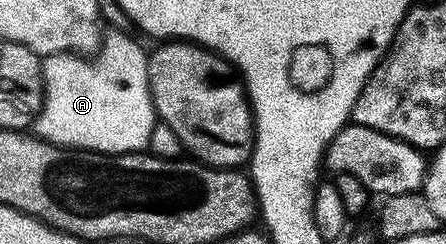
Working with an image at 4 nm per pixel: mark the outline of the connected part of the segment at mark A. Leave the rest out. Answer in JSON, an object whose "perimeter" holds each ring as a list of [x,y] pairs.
{"perimeter":[[[110,35],[105,36],[101,51],[98,52],[93,61],[87,61],[73,53],[69,55],[47,55],[42,64],[44,81],[46,82],[46,100],[42,106],[42,114],[38,116],[36,124],[37,138],[43,139],[46,143],[51,143],[63,149],[73,149],[83,153],[93,153],[95,155],[137,155],[145,152],[150,145],[150,138],[156,126],[156,112],[154,110],[154,98],[150,92],[150,55],[136,40],[130,35]]]}

